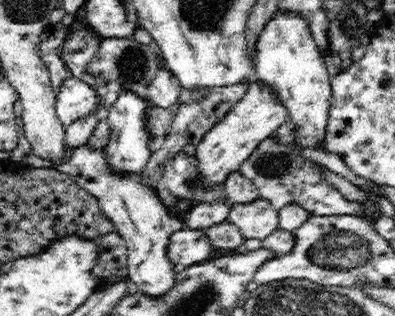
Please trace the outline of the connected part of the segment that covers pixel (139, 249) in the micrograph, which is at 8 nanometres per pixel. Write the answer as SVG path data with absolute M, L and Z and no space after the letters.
M84 143L77 146L70 160L61 169L66 172L76 185L99 199L103 213L114 223L115 231L124 239L127 250L128 276L139 292L148 296L161 296L168 292L176 281L176 274L184 266L173 266L166 252L169 240L182 224L171 218L169 210L158 196L143 180L141 175L133 177L116 177L110 175L105 164L104 149L94 149Z

